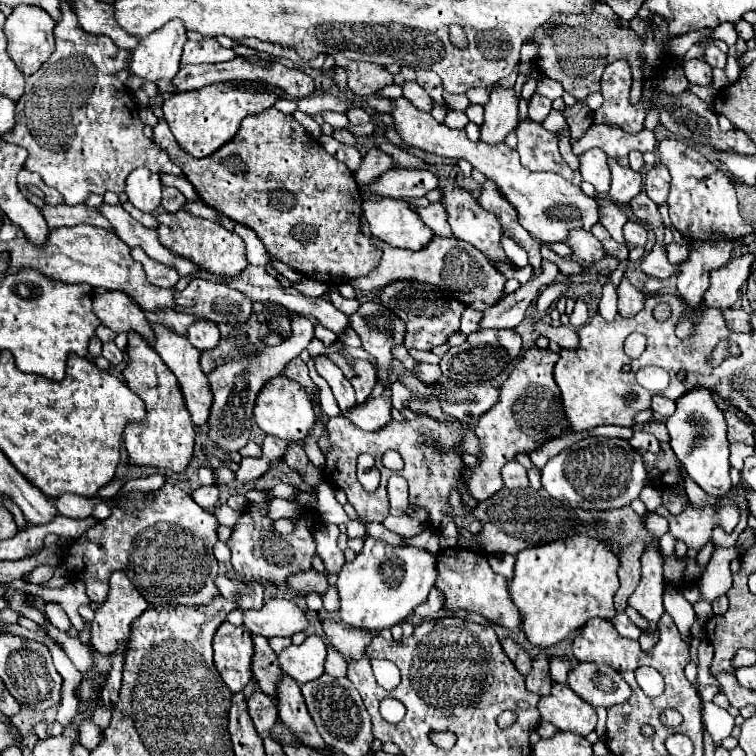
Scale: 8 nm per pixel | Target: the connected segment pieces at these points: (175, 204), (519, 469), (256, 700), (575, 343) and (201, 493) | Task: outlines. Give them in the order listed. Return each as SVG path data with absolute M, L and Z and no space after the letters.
M163 186L163 202L161 202L161 206L163 206L167 212L177 212L179 208L183 208L185 202L187 202L185 196L183 196L177 188Z
M517 460L507 462L507 466L503 466L503 470L501 470L501 476L503 476L503 482L507 488L527 488L529 486L527 470Z
M259 688L247 700L247 708L249 708L251 720L253 720L253 724L255 724L259 734L267 732L279 718L273 698L267 698L267 694L263 694Z
M537 322L535 324L535 330L539 330L545 338L549 338L549 340L553 340L553 342L557 342L561 348L565 348L565 350L577 350L579 348L579 336L577 336L577 332L575 330L571 330L569 326L551 326L551 324L547 324L547 322Z
M201 486L199 490L195 490L191 494L191 498L205 510L213 510L217 506L217 500L219 500L219 490L217 486Z

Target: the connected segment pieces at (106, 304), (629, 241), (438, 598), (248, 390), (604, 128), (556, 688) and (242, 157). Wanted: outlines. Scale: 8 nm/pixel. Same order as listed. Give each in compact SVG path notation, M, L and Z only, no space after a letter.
M119 290L93 294L93 314L101 320L103 326L111 328L117 334L135 330L147 338L149 344L155 342L155 332L151 330L145 312L133 302L129 294L123 294Z
M627 222L623 226L623 244L627 248L645 246L645 242L647 242L647 230L639 222Z
M433 586L427 600L415 608L415 614L421 618L427 618L427 616L437 614L441 608L443 608L443 592L437 586Z
M295 316L291 318L291 334L283 340L279 346L267 346L259 356L251 356L249 360L239 360L239 362L229 362L219 368L215 368L209 374L211 390L213 390L213 406L211 406L211 416L209 416L209 438L223 448L225 452L239 450L247 444L251 436L251 418L253 418L253 406L259 390L267 380L277 376L285 364L299 356L301 350L307 348L307 344L313 340L313 322L307 320L305 316Z
M595 124L591 126L579 142L573 144L573 154L585 154L591 148L601 148L611 158L623 158L631 150L639 152L655 152L657 150L657 138L651 130L641 130L639 134L627 134L625 130L619 130L619 126L609 124Z
M553 684L549 696L541 696L539 704L541 720L551 722L563 732L575 732L587 736L597 722L595 708L583 702L567 684Z
M267 108L261 114L247 116L241 122L239 132L227 146L219 148L215 154L195 160L175 142L167 122L159 118L159 124L153 128L153 142L163 148L171 162L177 164L185 178L195 186L199 198L215 208L219 214L249 226L265 244L267 252L291 266L293 270L305 274L311 280L323 282L327 286L339 286L359 276L367 276L381 262L381 250L377 250L367 236L361 234L361 194L353 178L353 172L339 162L335 156L327 154L323 146L309 136L303 126L289 114L283 114L275 108Z

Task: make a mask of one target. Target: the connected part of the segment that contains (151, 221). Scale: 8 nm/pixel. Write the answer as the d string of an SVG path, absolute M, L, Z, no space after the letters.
M123 202L121 204L137 222L141 222L143 226L147 226L147 228L157 228L157 220L155 220L155 216L151 216L151 214L143 214L141 210L135 210L135 206L131 206L131 202Z

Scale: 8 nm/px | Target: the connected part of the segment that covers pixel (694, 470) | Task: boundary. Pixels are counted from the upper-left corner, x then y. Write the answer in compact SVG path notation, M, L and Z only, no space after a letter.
M697 386L675 400L677 410L671 418L667 418L667 428L671 436L671 446L685 466L687 474L709 494L709 496L725 496L731 490L729 478L729 442L727 442L727 424L723 412L713 402L713 394Z

